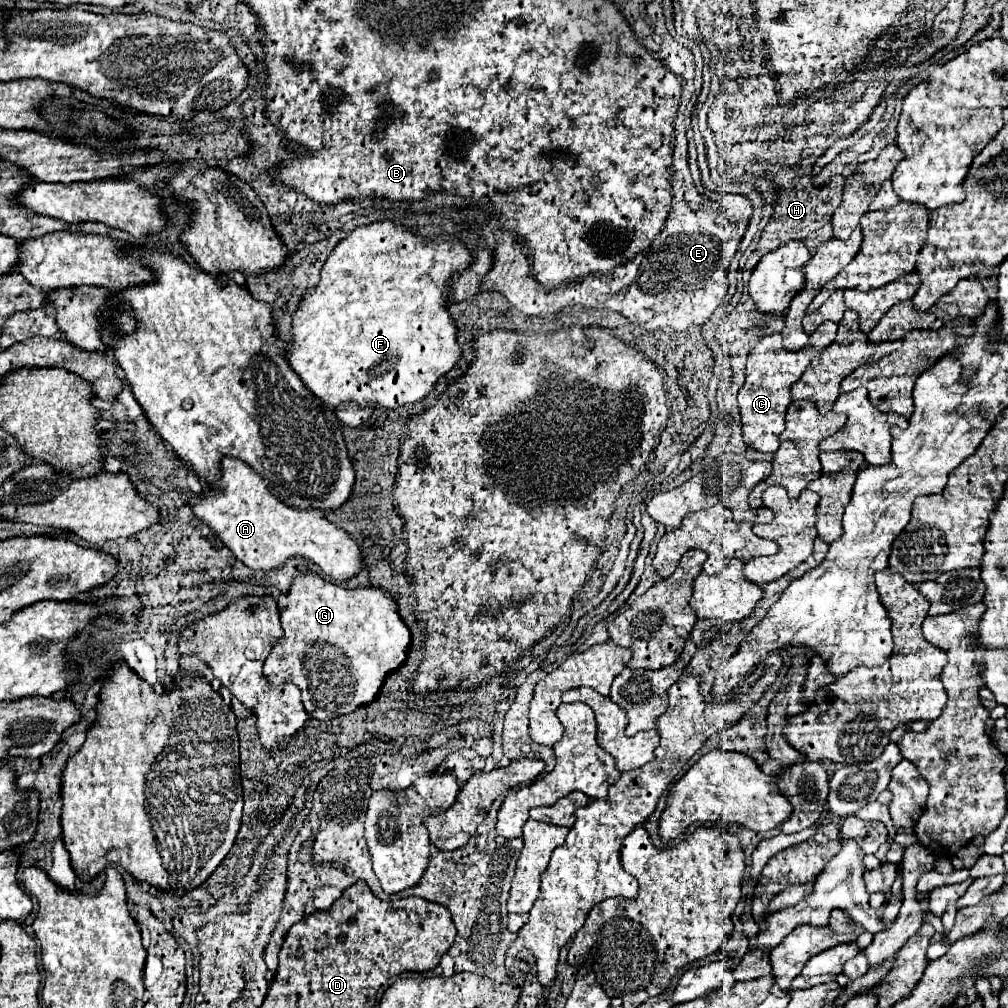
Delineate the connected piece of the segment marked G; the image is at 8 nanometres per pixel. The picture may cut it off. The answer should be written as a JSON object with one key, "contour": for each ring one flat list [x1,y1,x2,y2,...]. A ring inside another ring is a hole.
{"contour":[[312,572,294,578,286,598,288,608,280,616,284,636,278,640,278,644,272,648,272,654,264,662,264,676,268,684,296,684,302,690,302,704,306,714,320,722,346,716,362,706,372,704,380,694,386,676,404,666,406,652,410,650,412,642,410,630,398,616,394,598,374,586,346,590,342,584,328,582]]}

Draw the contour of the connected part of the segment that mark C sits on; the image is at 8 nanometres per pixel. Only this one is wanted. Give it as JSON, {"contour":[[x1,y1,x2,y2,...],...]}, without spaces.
{"contour":[[824,322,820,328,810,336,808,346,798,352,794,358,792,354,780,354,786,351,782,345,782,335,774,333,758,342,758,346,752,350,746,362,746,382,738,392,738,404,740,404,740,416,742,416,742,434,746,446,774,454,778,450,778,436,784,430,784,414,788,410,788,404,792,402,790,386,802,376,806,370,806,364,810,364,812,356,824,348,828,348,838,332,838,324]]}

